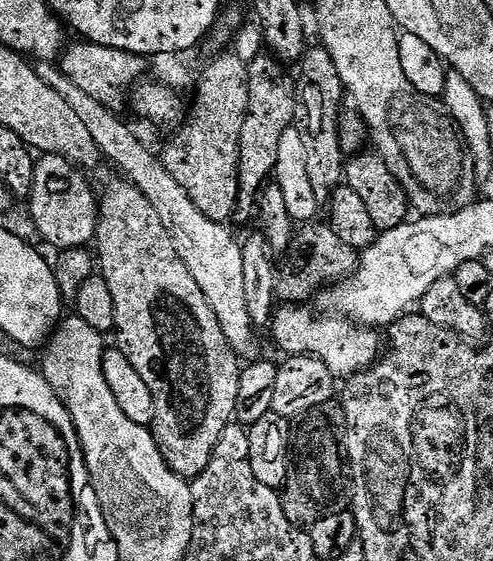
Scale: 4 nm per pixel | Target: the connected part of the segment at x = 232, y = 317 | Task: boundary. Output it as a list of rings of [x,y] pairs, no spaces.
[[[37,63],[37,72],[67,105],[83,120],[83,125],[91,132],[95,145],[101,150],[102,156],[109,159],[118,167],[120,174],[135,184],[151,201],[151,209],[159,213],[159,221],[163,221],[163,229],[171,237],[174,249],[179,253],[183,265],[191,269],[191,277],[195,277],[195,285],[203,289],[203,297],[207,297],[207,305],[215,309],[215,317],[219,317],[219,325],[223,329],[223,337],[231,345],[231,349],[242,360],[249,361],[254,358],[257,351],[257,335],[251,313],[247,309],[247,292],[243,289],[243,253],[242,244],[233,240],[233,235],[226,224],[211,221],[211,217],[203,217],[199,209],[194,205],[192,197],[171,173],[167,173],[164,163],[156,154],[152,155],[141,144],[141,139],[124,123],[118,112],[99,105],[99,101],[93,100],[83,89],[77,88],[68,79],[60,66],[53,63]]]

